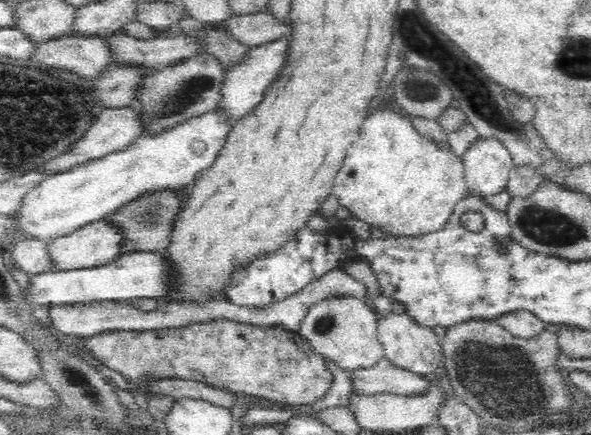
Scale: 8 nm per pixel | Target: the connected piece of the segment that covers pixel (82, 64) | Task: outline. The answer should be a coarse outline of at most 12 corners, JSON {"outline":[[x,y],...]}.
{"outline":[[106,38],[36,43],[27,63],[88,81],[113,64]]}

